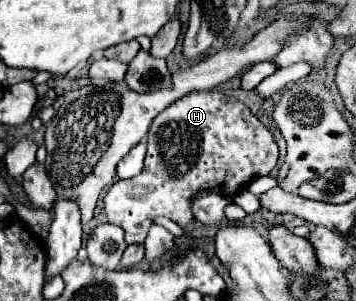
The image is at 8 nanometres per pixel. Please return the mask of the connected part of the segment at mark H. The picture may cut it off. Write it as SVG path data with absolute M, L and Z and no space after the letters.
M192 92L154 118L144 170L136 178L114 182L106 192L108 222L124 228L128 244L144 244L154 218L166 216L186 228L196 222L190 202L198 196L204 192L238 194L252 180L268 176L276 162L274 136L246 104L220 92Z

